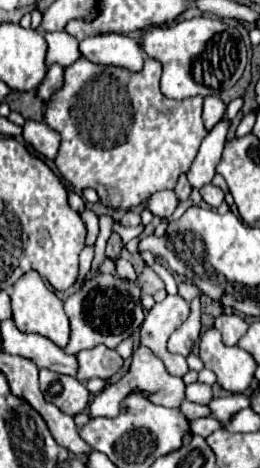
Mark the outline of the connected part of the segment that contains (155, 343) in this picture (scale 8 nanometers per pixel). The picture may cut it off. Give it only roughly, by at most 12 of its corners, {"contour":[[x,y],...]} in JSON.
{"contour":[[180,296],[154,304],[140,326],[150,348],[174,376],[188,372],[186,358],[166,350],[170,334],[188,318]]}

